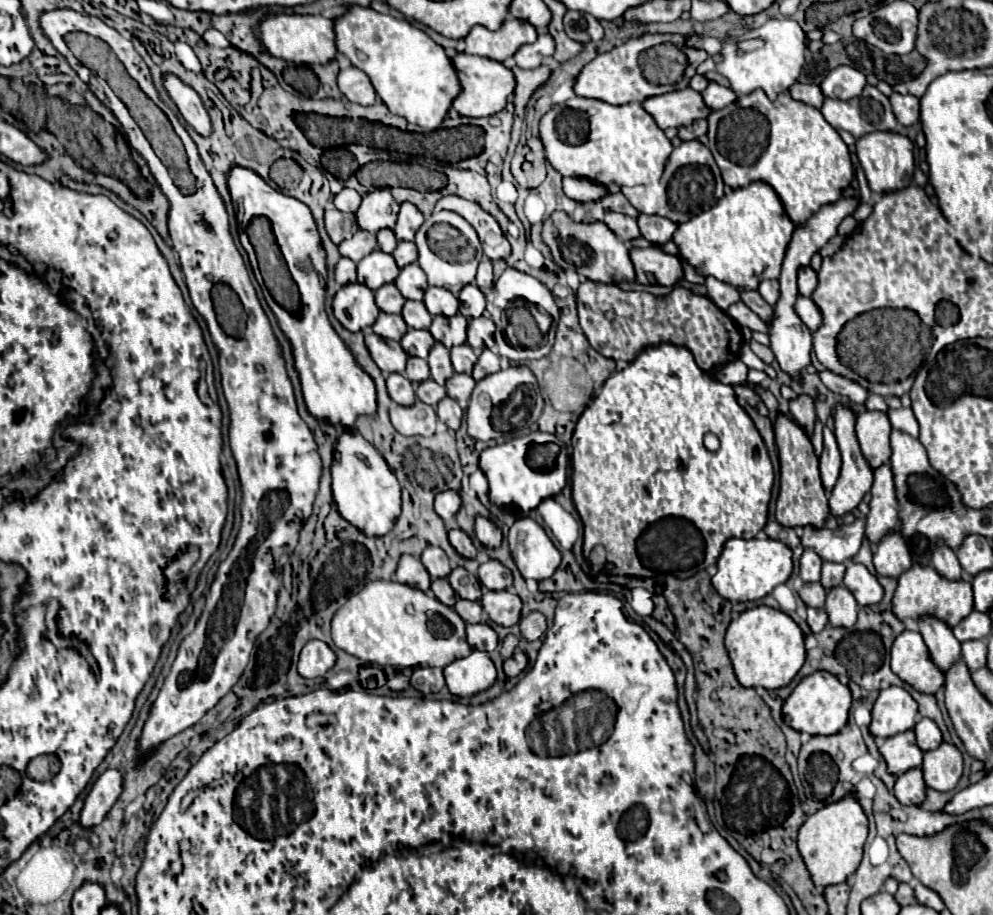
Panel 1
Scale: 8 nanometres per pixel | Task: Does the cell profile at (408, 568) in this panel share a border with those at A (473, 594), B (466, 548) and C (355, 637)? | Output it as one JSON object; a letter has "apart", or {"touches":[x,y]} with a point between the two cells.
{"A":"apart","B":"apart","C":{"touches":[415,588]}}

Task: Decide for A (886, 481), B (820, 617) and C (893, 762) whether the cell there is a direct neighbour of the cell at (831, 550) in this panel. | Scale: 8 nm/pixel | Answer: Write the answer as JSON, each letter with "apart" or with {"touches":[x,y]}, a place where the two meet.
{"A":{"touches":[865,528]},"B":"apart","C":"apart"}

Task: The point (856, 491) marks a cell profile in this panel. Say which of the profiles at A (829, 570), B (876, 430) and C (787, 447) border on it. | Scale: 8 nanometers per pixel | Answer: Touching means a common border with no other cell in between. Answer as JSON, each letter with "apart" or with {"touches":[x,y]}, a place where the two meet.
{"A":"apart","B":{"touches":[860,445]},"C":{"touches":[828,504]}}

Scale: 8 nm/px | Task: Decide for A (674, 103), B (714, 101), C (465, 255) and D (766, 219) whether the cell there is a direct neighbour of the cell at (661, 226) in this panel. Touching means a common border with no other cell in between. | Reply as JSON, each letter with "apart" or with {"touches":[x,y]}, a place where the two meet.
{"A":"apart","B":"apart","C":"apart","D":{"touches":[674,232]}}

